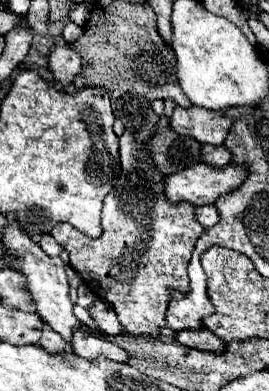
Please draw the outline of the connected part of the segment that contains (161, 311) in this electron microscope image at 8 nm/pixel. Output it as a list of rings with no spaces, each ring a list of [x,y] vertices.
[[[123,94],[115,102],[115,116],[123,122],[125,130],[119,138],[119,152],[121,152],[121,186],[115,186],[103,202],[103,234],[101,238],[85,238],[81,232],[73,230],[71,224],[57,224],[51,236],[69,252],[69,264],[79,272],[83,282],[105,302],[111,304],[113,312],[117,314],[121,326],[133,336],[159,336],[159,330],[167,326],[165,310],[171,300],[171,292],[189,292],[189,278],[187,278],[187,264],[191,260],[191,252],[195,242],[205,232],[205,228],[195,220],[195,208],[187,204],[171,204],[165,198],[165,176],[157,170],[147,142],[155,134],[155,124],[159,116],[153,112],[151,102],[143,100],[133,94]]]

